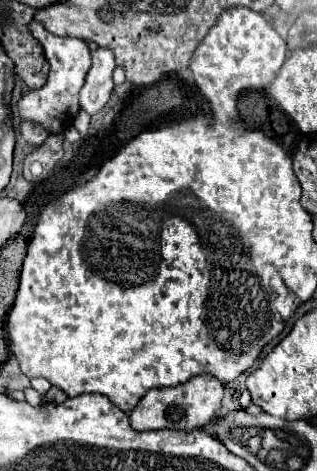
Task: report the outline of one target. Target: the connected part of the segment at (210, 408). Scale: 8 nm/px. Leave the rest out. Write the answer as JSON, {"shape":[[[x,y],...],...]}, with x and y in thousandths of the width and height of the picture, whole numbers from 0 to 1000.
{"shape":[[[615,798],[584,815],[546,820],[546,824],[483,824],[470,828],[432,866],[413,875],[413,904],[426,913],[514,913],[514,909],[546,909],[546,913],[621,913],[659,900],[703,849],[703,815],[672,803],[672,798]]]}

